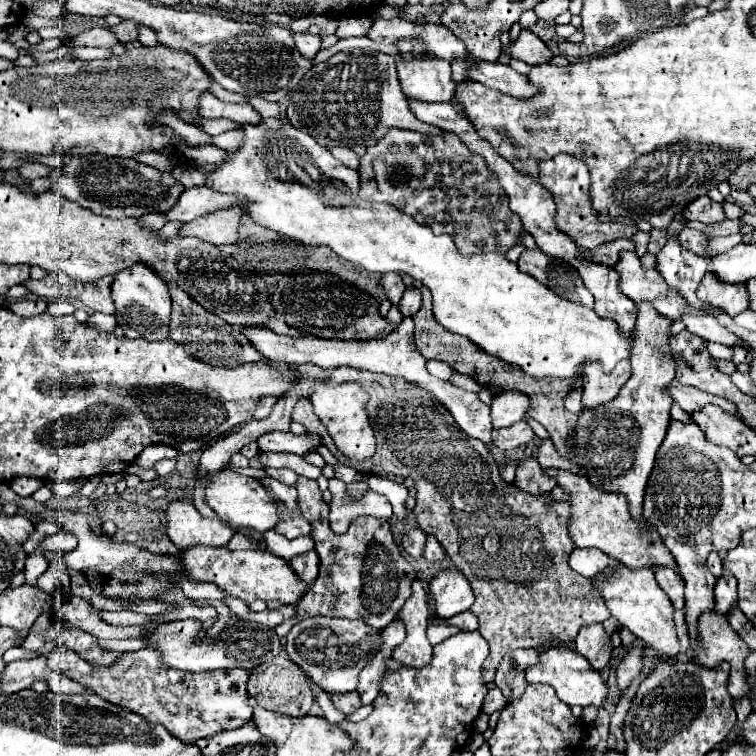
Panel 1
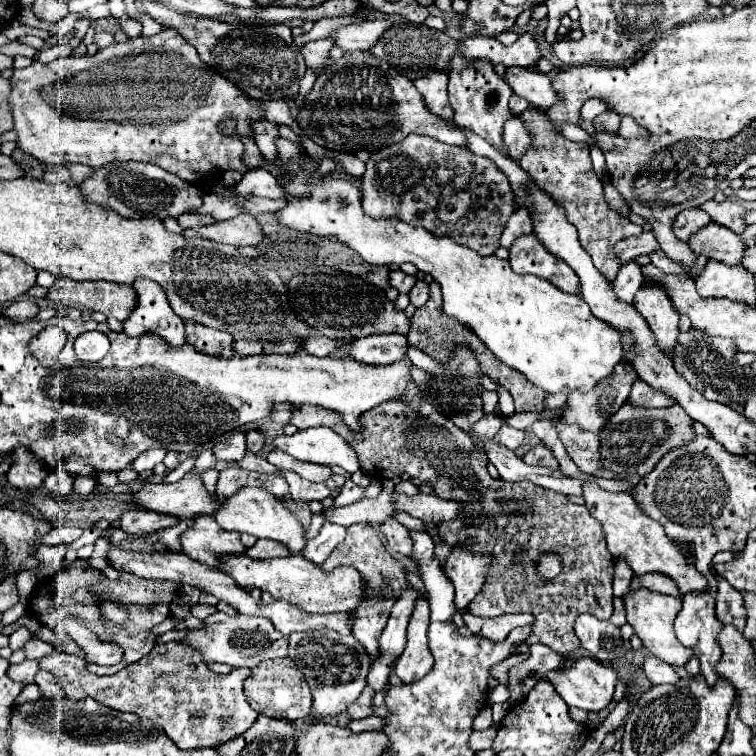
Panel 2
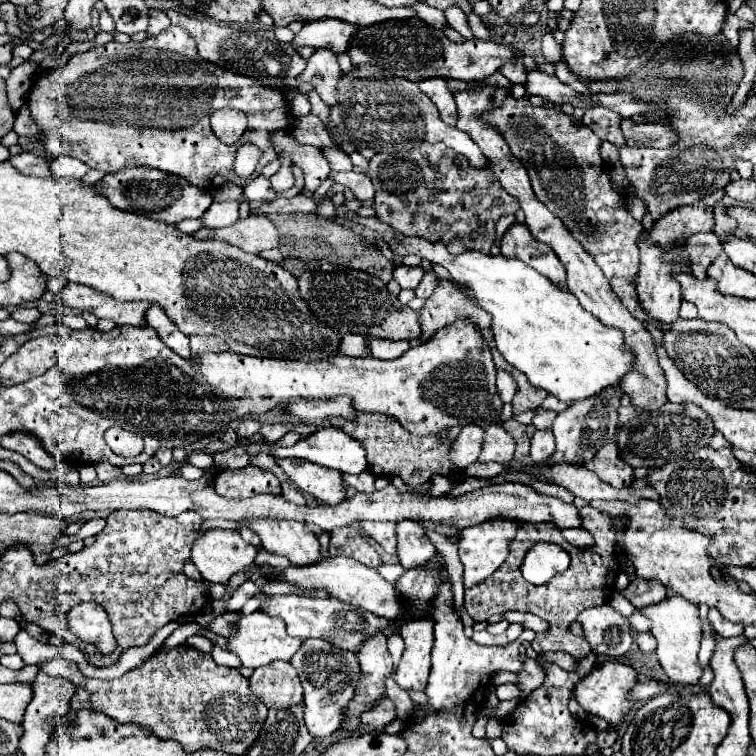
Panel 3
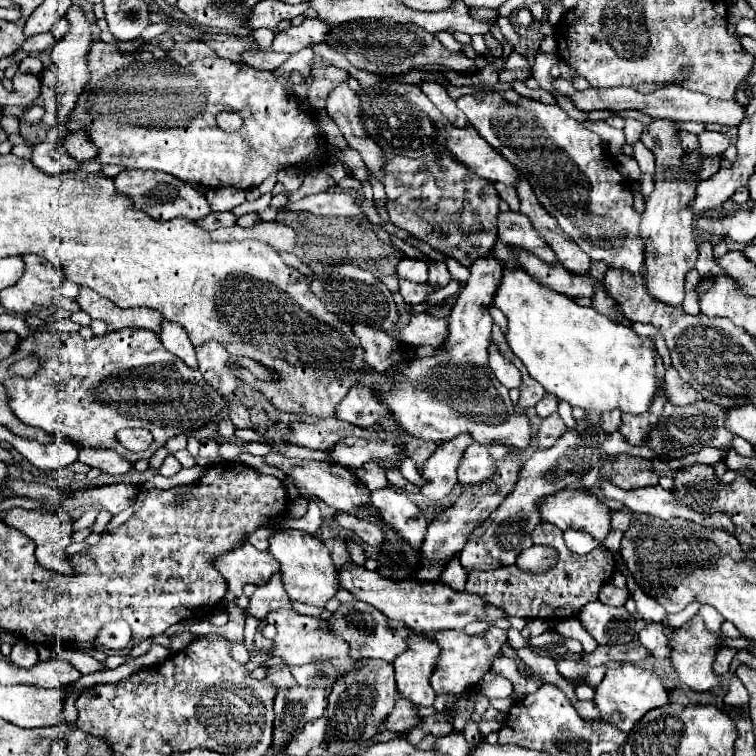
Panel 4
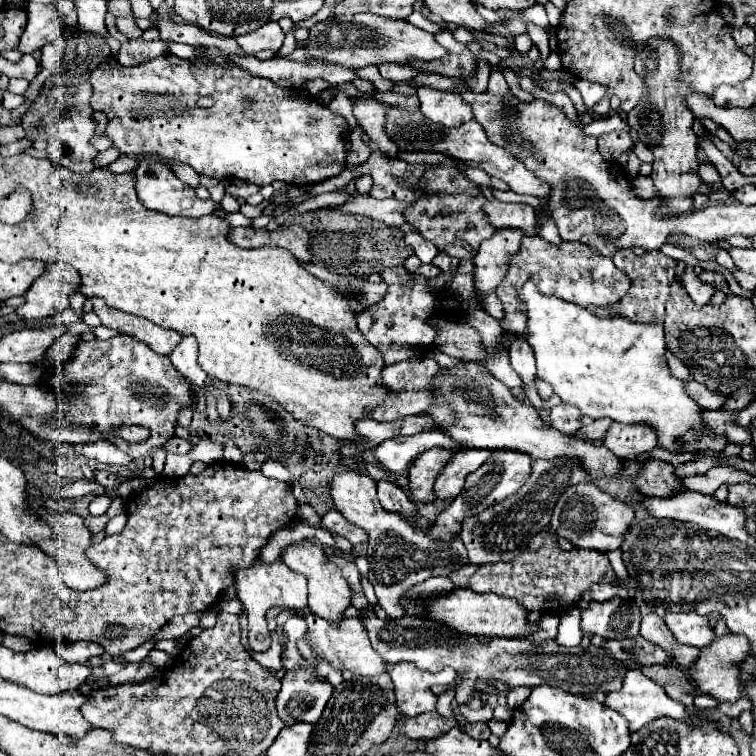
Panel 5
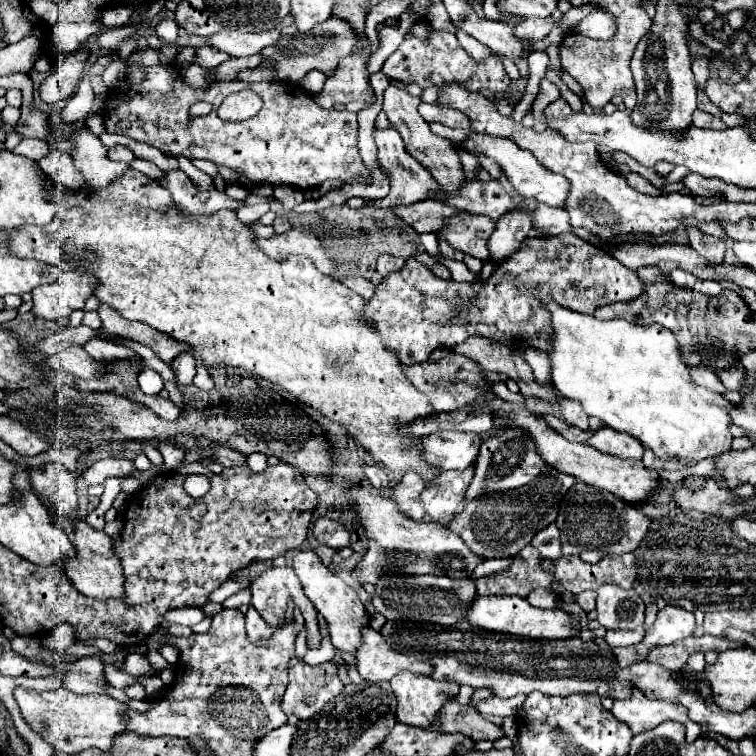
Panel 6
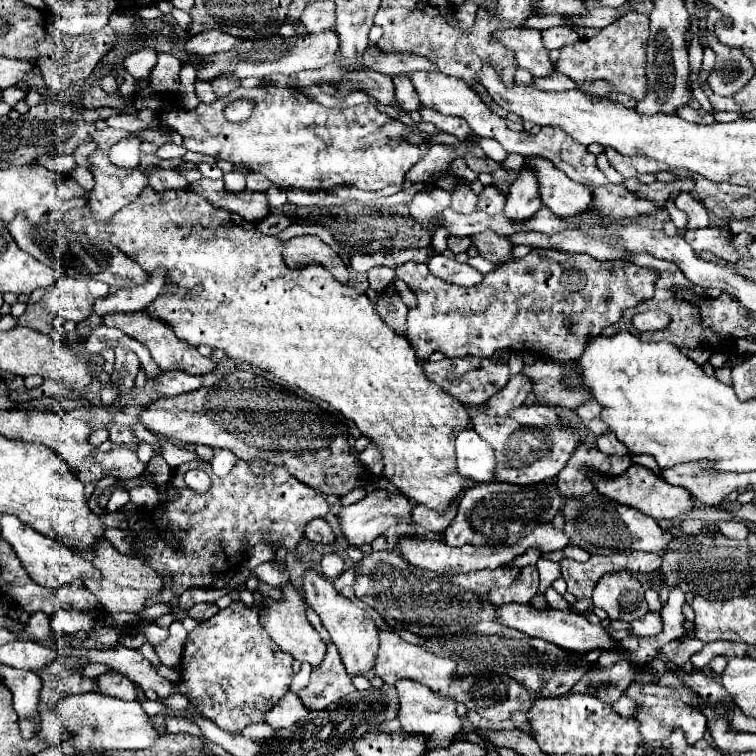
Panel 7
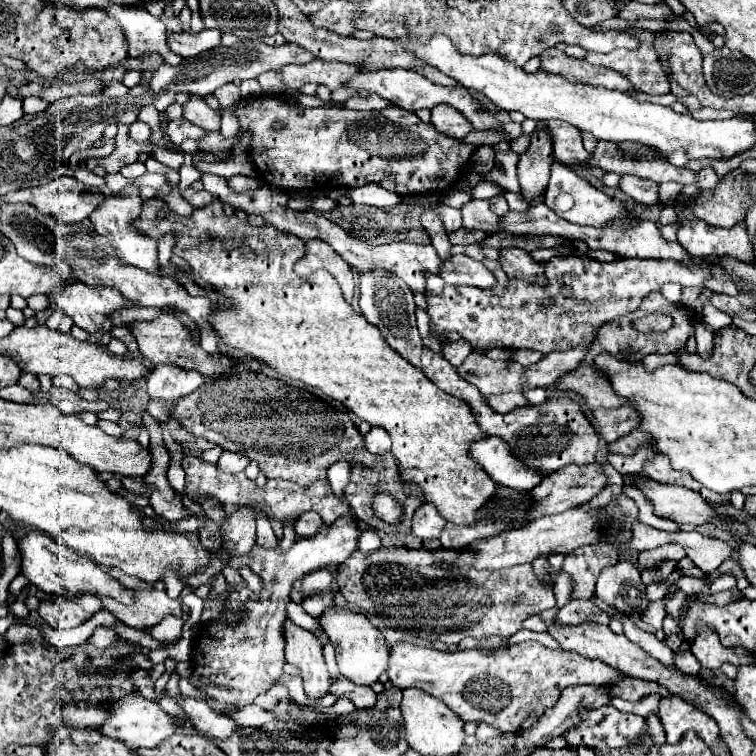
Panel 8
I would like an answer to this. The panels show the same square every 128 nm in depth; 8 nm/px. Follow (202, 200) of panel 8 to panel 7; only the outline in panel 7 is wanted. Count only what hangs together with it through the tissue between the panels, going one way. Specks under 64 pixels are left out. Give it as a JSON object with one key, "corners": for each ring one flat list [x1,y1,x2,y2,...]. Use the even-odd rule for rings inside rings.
{"corners":[[146,166,144,172,148,172,148,184,154,190,168,190,168,188,188,188,188,180,184,176,180,176,176,170,168,170,168,168,160,168,160,166]]}

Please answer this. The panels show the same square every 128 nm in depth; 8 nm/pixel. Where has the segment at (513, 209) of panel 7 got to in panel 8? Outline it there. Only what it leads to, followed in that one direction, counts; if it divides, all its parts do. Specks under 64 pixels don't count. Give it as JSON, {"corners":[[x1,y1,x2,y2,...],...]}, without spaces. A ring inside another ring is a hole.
{"corners":[[538,130,532,134,532,142,524,154,520,154,518,162,518,180,520,180,520,196,524,202,534,204,548,184,550,164,554,162,552,156,552,142,550,132]]}

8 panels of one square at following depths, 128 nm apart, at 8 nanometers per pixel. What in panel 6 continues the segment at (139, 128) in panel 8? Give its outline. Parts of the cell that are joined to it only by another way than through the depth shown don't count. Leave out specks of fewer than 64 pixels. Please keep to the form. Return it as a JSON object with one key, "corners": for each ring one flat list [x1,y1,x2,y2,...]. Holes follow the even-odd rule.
{"corners":[[114,146,114,148,108,150,108,158,110,160,120,160,120,162,132,162,134,154,132,154,132,150,128,150,124,146]]}

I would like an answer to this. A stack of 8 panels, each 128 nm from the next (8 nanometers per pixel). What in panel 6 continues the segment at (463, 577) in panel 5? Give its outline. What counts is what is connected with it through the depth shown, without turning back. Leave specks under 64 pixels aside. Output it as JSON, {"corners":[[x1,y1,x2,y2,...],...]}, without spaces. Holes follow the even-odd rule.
{"corners":[[512,558,484,560,484,562,480,562,480,566,476,566,476,572,472,572,470,580,478,580,478,578,482,578,482,576,486,576,486,574,494,574,494,572,498,572,498,570,506,570,506,568,510,566,510,562,512,562]]}

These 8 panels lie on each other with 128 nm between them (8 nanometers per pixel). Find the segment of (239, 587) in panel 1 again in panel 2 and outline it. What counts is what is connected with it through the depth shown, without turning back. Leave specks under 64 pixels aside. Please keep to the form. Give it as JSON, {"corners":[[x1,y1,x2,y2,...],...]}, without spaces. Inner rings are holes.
{"corners":[[224,556,220,562,220,572,232,576,240,588,246,592,258,588,260,592,270,592,276,600,288,600,290,604,298,604,298,608,306,612,352,612,362,594,362,578,354,568,334,568,332,572,322,572,320,566,314,566,310,560,302,556,286,556,274,560,252,560,250,556]]}

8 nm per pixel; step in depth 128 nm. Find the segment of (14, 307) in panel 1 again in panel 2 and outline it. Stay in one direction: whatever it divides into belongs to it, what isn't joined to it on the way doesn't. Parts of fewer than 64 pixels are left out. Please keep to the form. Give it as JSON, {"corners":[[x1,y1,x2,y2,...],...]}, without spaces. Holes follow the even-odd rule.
{"corners":[[24,298,24,300,16,300,16,302,12,302,2,314,4,314,6,318,14,320,14,322,24,322,24,320,28,320,28,318,34,318,38,312,40,312,38,304]]}

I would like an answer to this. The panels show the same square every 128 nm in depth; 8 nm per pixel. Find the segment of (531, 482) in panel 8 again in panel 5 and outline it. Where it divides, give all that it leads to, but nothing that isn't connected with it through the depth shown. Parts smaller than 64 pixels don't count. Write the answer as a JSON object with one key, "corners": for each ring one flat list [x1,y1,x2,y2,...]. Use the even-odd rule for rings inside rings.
{"corners":[[430,430,430,432,420,432,416,436,396,436,392,440,384,440,384,444,378,444,372,452,376,460,388,472,392,472,394,478,398,478,412,460,416,460,424,450,432,446,442,446,442,448,452,448,452,450,462,448,448,434]]}

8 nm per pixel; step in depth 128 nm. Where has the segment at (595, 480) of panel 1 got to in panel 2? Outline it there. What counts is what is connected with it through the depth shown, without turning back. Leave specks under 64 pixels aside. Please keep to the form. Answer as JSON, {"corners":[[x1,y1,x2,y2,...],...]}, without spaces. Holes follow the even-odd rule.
{"corners":[[654,284,640,288,634,296,634,306,652,328,656,344,660,344,660,350,672,360,680,332,678,332,678,314,672,308,672,302,666,296,666,292],[624,402,622,408,604,424,598,432,600,438,600,460,604,470,626,470,638,476,646,476,652,472,654,464,668,452,668,448,676,448,688,440,692,440,694,432,690,428,690,418,678,404,670,408,642,408,630,402]]}

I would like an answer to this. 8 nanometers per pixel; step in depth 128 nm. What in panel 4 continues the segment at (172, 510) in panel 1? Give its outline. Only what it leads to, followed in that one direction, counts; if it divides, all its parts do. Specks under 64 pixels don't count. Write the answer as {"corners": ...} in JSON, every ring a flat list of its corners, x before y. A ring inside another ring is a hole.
{"corners":[[248,542,226,552,224,556,218,556,212,566,226,578,228,590,236,596,242,594,244,584,252,582,262,586,274,572,280,570,280,564,272,558,270,552,260,552]]}

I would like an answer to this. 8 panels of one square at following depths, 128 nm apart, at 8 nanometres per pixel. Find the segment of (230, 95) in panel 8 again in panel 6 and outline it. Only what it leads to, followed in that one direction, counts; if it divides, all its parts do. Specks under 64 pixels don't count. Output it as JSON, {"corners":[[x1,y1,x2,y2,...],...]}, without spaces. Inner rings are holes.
{"corners":[[260,54,250,56,250,58,230,58,228,62,224,62,224,64,220,64,220,66,216,68,214,78,216,78,216,80,226,80,226,78,232,80,232,78,236,78,236,72,238,72,240,68,256,68,262,60,264,60,264,58,262,58]]}

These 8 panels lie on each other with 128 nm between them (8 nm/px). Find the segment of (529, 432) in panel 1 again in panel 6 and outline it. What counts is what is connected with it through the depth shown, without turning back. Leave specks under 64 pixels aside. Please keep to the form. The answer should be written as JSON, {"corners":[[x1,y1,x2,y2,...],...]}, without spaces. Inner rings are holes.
{"corners":[[474,464,464,472,448,470,436,474,436,484,432,484,432,488,426,488,420,496,430,520,434,522,448,520,460,510,460,502,472,476,474,476]]}

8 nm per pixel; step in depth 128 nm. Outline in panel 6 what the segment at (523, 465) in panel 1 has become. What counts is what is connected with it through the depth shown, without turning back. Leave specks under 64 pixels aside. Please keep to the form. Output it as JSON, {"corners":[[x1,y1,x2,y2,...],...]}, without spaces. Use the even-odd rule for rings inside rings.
{"corners":[[560,398,558,406,560,406,560,412,562,412,562,418,564,418,570,426,588,430,588,416,584,414,584,410,582,410,582,406,580,406,578,402,572,402,572,400,568,400,568,398]]}

